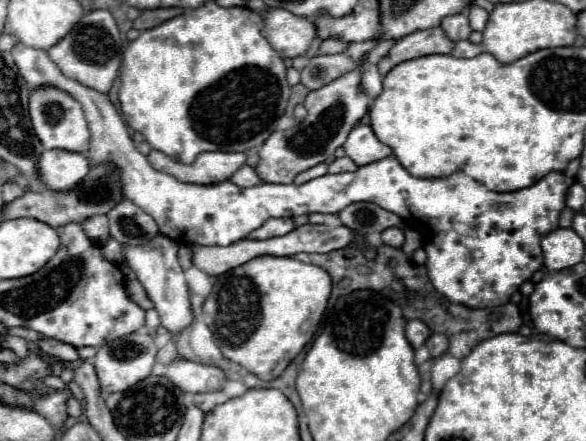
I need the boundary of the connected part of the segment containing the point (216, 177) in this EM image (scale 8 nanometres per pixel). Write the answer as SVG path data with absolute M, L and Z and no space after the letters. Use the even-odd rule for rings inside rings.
M152 150L148 154L148 162L164 172L174 176L180 182L192 184L218 184L228 180L244 162L246 154L239 152L202 152L192 164L182 164L178 160L168 158L166 154Z

